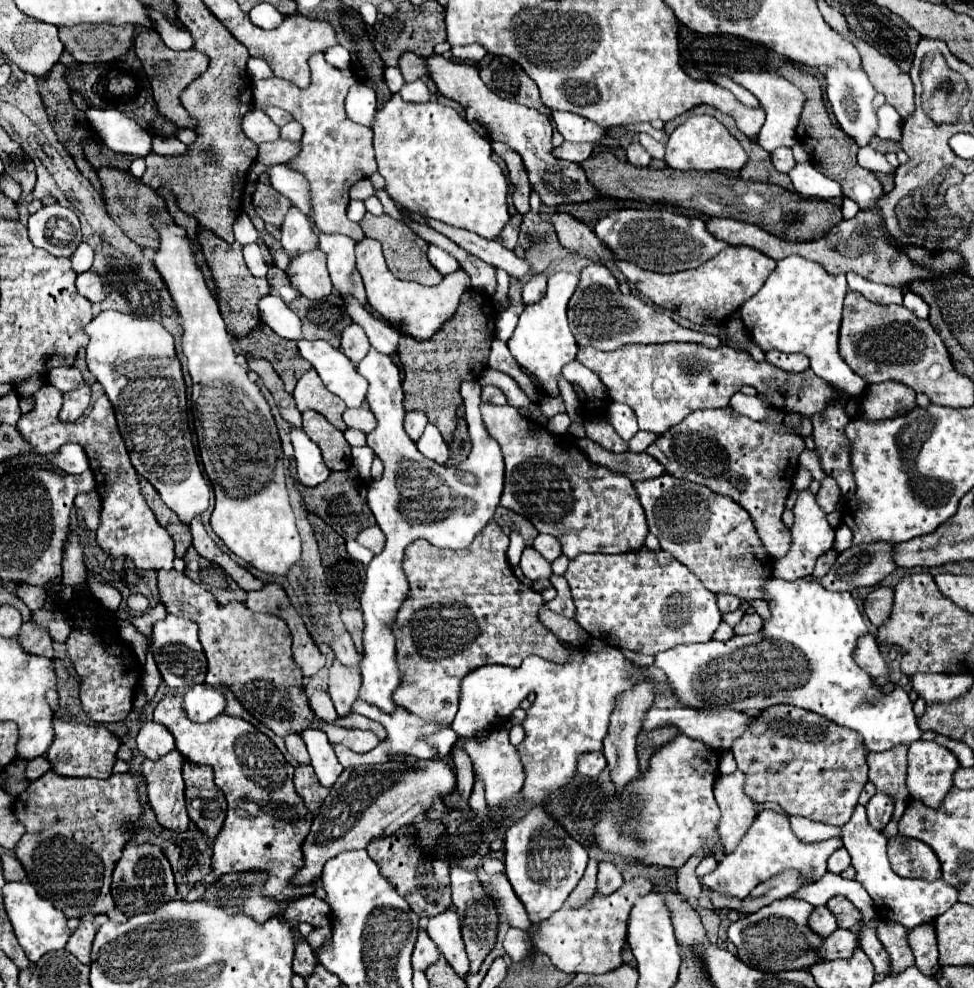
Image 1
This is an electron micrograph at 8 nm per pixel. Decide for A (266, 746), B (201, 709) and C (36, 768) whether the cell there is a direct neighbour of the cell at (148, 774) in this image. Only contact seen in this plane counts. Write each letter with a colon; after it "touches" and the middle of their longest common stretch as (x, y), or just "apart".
A: touches (180, 754)
B: apart
C: apart

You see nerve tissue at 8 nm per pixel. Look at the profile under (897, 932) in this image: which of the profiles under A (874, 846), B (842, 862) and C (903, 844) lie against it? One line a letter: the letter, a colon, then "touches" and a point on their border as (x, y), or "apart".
A: touches (895, 922)
B: apart
C: apart

